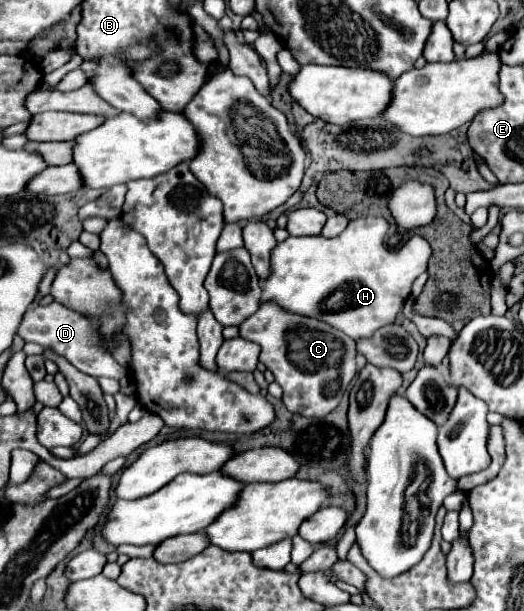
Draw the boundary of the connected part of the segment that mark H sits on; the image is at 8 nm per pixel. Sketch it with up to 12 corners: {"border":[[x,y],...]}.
{"border":[[383,217],[285,239],[261,301],[351,339],[395,321],[431,247]]}

